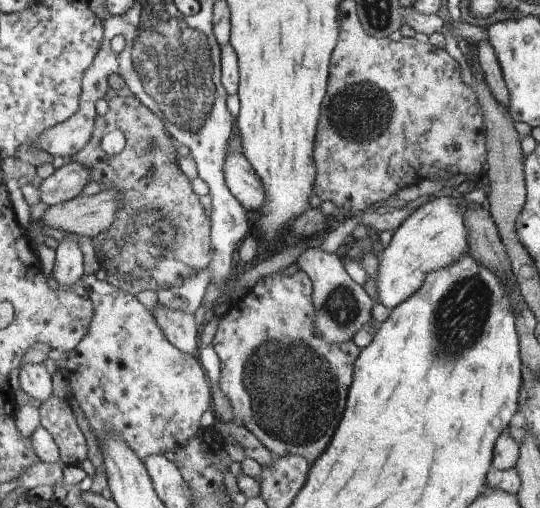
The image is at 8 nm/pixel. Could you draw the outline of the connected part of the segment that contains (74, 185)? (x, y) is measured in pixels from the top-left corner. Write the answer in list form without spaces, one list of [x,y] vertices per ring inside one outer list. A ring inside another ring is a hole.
[[[68,160],[40,188],[42,202],[49,207],[72,201],[92,180],[92,172],[80,162]]]

